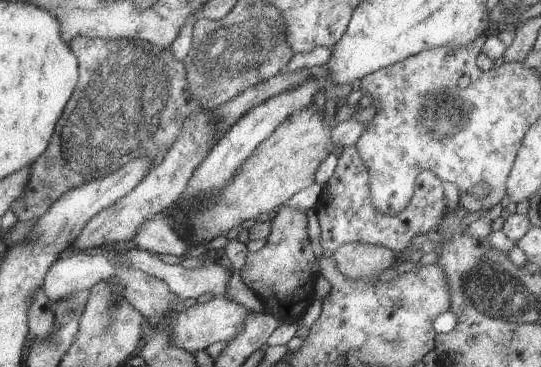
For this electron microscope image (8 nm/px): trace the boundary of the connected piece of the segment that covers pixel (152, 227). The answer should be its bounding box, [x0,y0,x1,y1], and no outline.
[133,214,188,255]

